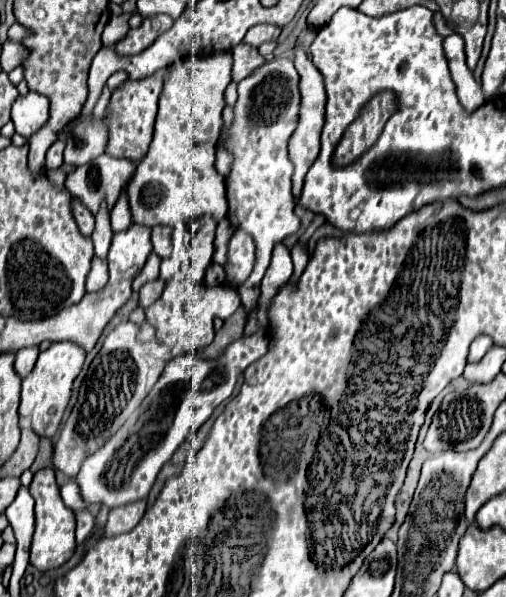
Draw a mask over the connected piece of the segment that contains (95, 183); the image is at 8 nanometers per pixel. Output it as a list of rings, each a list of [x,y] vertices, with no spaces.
[[[104,153],[102,157],[76,167],[76,171],[66,179],[66,189],[74,197],[80,197],[82,203],[96,213],[102,199],[108,199],[110,207],[116,203],[120,189],[132,179],[134,169],[132,161],[116,159]]]

